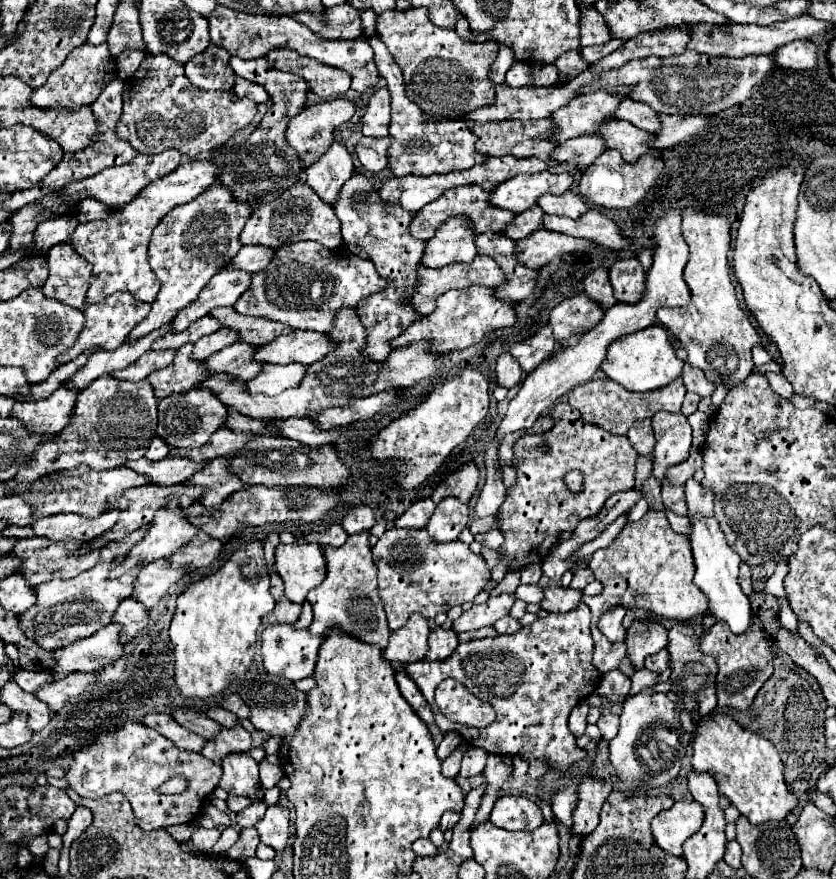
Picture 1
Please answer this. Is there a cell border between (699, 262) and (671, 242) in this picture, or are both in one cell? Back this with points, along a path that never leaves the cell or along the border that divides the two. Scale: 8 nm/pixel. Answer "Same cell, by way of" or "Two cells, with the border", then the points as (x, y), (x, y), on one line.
Two cells, with the border (669, 308), (686, 307), (690, 304), (691, 300), (690, 289), (683, 277), (684, 268), (689, 260), (689, 246), (682, 236), (682, 212)

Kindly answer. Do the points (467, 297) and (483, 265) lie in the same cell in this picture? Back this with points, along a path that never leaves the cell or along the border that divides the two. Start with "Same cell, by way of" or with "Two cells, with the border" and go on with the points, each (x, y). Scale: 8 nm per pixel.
Two cells, with the border (421, 317), (429, 316), (434, 312), (437, 297), (450, 290), (467, 288), (473, 285), (496, 289)

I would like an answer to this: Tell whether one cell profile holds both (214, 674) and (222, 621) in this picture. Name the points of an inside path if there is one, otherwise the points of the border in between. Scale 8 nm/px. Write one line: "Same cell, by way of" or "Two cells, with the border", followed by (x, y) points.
Same cell, by way of (212, 662), (218, 647)

